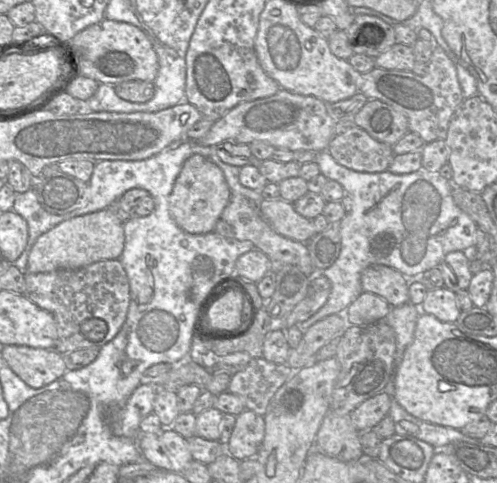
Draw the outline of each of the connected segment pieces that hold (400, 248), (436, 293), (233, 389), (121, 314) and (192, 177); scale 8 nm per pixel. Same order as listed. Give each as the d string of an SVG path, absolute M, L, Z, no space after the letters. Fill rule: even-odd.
M326 150L317 153L315 162L321 174L328 180L337 181L344 188L353 200L353 207L338 223L341 234L339 256L330 267L319 271L331 282L330 295L314 315L296 324L303 334L318 320L346 311L363 292L361 273L370 265L390 266L410 281L438 267L449 252L469 252L476 248L478 226L454 202L452 190L456 186L439 172L430 172L422 167L408 174L394 174L390 171L357 172L337 163ZM369 237L377 237L380 243L385 243L386 248L390 245L390 254L380 257L367 252ZM383 237L389 237L390 240L384 241Z
M446 287L428 290L420 309L443 322L456 322L462 311L456 293Z
M263 357L253 358L239 372L234 374L228 386L228 391L243 399L246 409L264 416L271 398L276 391L300 368L292 368L287 363L274 363Z
M119 259L102 260L80 269L59 269L44 273L25 273L24 296L50 312L57 323L58 340L55 350L66 354L75 350L102 347L122 328L130 304L130 286Z
M193 154L184 162L175 180L169 197L170 213L182 230L190 234L207 234L214 230L231 195L222 170L203 155Z

